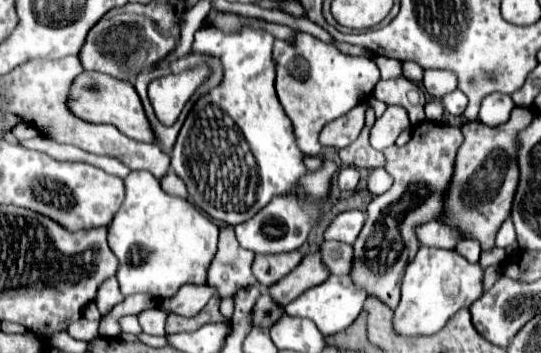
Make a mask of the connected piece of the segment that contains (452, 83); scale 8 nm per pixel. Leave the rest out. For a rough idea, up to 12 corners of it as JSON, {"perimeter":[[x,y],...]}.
{"perimeter":[[424,70],[422,84],[442,98],[458,88],[454,72]]}

